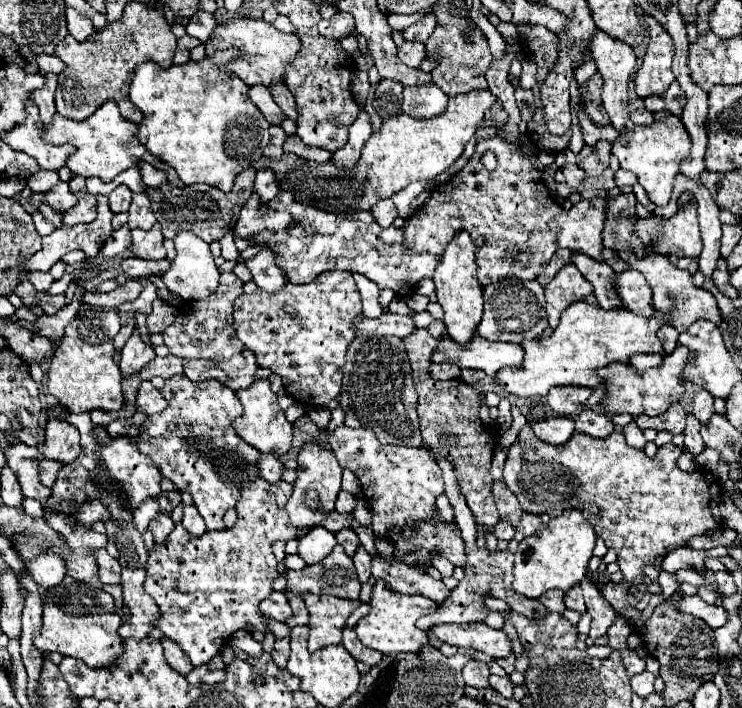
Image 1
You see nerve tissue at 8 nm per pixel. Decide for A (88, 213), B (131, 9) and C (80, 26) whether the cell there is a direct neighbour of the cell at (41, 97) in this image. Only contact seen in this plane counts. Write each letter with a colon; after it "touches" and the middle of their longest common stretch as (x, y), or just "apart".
A: apart
B: touches (54, 94)
C: apart

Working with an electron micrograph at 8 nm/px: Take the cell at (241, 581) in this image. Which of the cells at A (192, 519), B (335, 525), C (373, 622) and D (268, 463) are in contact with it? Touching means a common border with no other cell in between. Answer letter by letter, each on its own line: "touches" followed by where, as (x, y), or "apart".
A: touches (192, 532)
B: apart
C: apart
D: touches (269, 481)

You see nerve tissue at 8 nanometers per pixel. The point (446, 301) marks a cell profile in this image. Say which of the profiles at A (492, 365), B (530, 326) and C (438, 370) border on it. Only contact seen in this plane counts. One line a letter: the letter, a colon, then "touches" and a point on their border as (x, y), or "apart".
A: touches (459, 343)
B: touches (483, 309)
C: apart

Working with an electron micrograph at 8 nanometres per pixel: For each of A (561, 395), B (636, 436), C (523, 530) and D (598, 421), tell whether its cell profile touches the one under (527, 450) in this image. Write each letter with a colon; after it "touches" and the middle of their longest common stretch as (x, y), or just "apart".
A: apart
B: touches (628, 443)
C: touches (531, 513)
D: touches (592, 436)

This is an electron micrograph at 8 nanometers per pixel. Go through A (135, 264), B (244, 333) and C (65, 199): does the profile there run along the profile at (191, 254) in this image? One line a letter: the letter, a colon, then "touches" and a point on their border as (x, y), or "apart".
A: touches (166, 270)
B: apart
C: apart

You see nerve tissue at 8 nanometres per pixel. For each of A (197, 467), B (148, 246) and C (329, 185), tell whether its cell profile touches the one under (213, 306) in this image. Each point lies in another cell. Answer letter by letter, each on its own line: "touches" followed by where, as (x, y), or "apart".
A: touches (209, 379)
B: apart
C: apart

